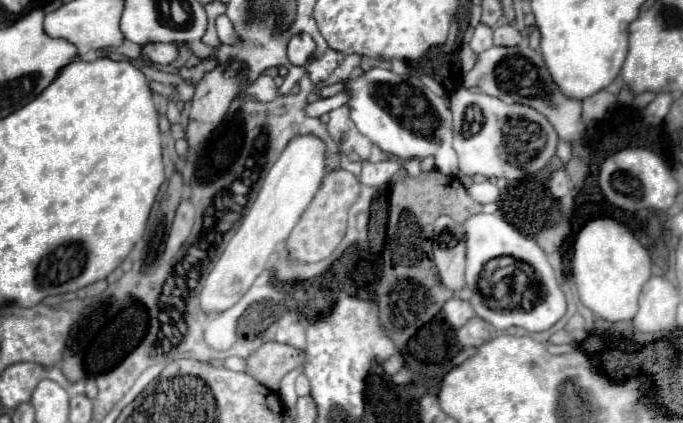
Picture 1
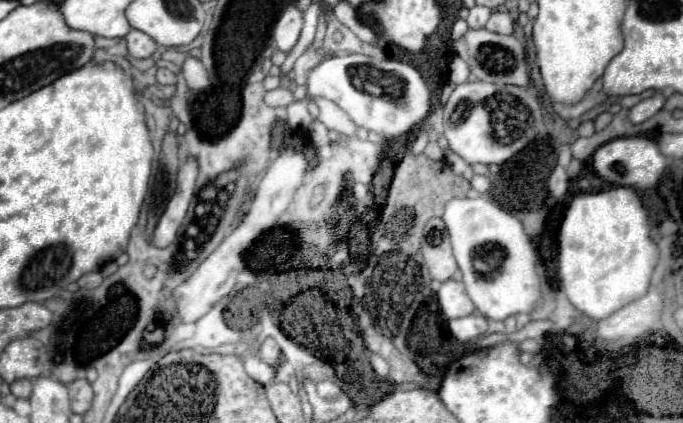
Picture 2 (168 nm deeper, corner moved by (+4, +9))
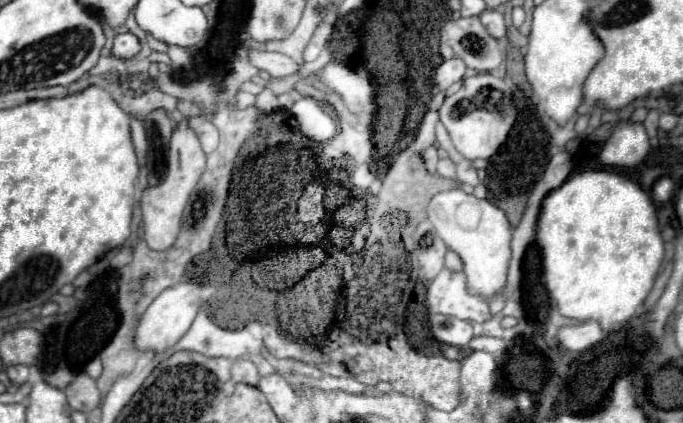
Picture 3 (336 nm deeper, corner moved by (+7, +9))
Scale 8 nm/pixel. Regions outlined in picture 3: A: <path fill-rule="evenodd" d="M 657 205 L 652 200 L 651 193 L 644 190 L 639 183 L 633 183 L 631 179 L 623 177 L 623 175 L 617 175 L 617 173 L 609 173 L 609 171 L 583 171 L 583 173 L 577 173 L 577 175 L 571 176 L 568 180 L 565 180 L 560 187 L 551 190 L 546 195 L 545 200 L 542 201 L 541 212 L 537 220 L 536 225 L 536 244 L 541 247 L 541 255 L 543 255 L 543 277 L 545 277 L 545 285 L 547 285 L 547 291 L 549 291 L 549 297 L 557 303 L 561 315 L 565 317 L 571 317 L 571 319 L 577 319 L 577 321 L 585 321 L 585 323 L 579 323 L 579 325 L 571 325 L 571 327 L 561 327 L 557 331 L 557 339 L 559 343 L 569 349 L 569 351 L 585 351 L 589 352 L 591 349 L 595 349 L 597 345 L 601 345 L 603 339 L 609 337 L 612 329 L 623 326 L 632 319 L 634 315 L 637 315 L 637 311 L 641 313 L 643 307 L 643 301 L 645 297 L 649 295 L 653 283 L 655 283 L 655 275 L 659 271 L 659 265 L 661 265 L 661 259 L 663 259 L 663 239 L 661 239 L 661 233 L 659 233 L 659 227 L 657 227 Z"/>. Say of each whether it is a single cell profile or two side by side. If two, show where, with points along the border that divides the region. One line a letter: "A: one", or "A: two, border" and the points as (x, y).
A: two, border (585, 321), (594, 319), (604, 329), (610, 330)

